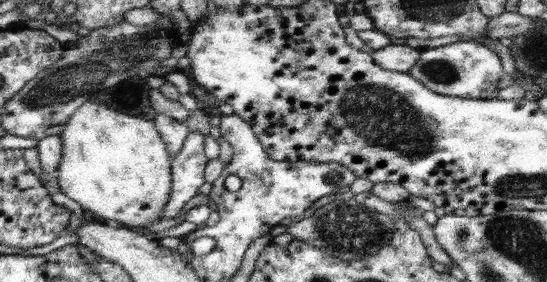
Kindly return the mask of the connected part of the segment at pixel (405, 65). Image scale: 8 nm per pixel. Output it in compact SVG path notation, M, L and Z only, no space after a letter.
M391 44L380 50L372 50L373 59L389 71L408 72L420 59L421 50L407 44Z

